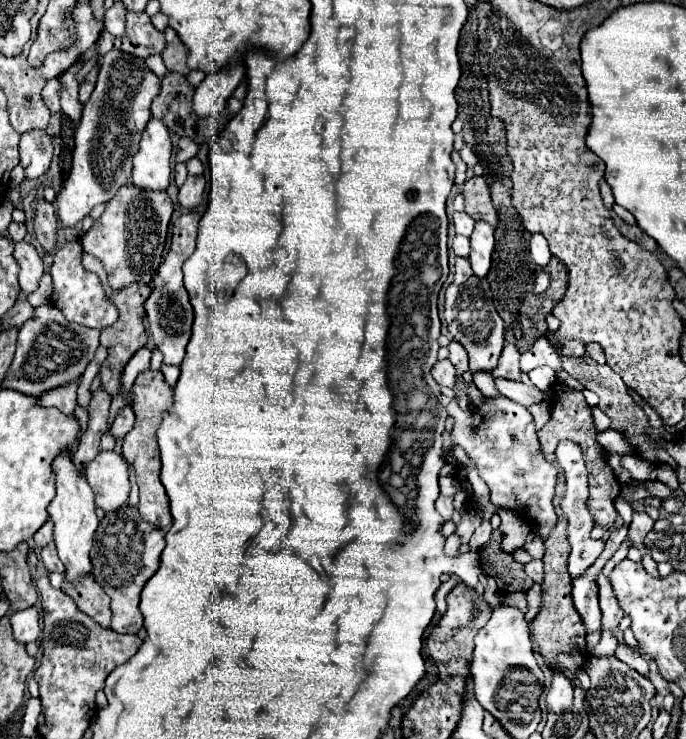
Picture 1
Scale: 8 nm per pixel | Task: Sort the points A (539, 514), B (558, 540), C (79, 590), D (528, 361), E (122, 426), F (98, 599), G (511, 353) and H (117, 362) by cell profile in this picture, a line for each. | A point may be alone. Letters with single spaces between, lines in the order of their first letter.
A
B
C F
D
E
G
H

